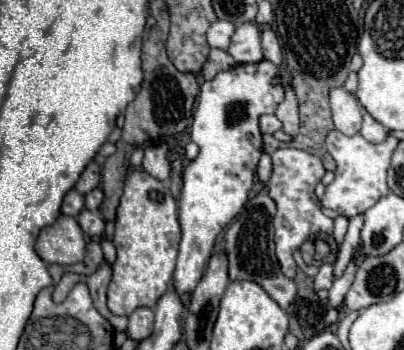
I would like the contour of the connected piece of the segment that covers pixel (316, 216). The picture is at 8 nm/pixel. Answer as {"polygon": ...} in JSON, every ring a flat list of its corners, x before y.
{"polygon":[[291,147,277,149,271,157,273,157,273,175,269,181,269,195,277,203,277,215,273,219,277,259,279,259,279,265,281,265,281,271,285,273,285,277,293,279,297,265,293,261,291,251,295,247,299,247,309,235,315,235,315,233,331,235,331,231,333,231,333,219,323,215,319,205,313,201,315,185,325,175,325,169,323,169,319,157,315,157,307,151,291,149]]}

